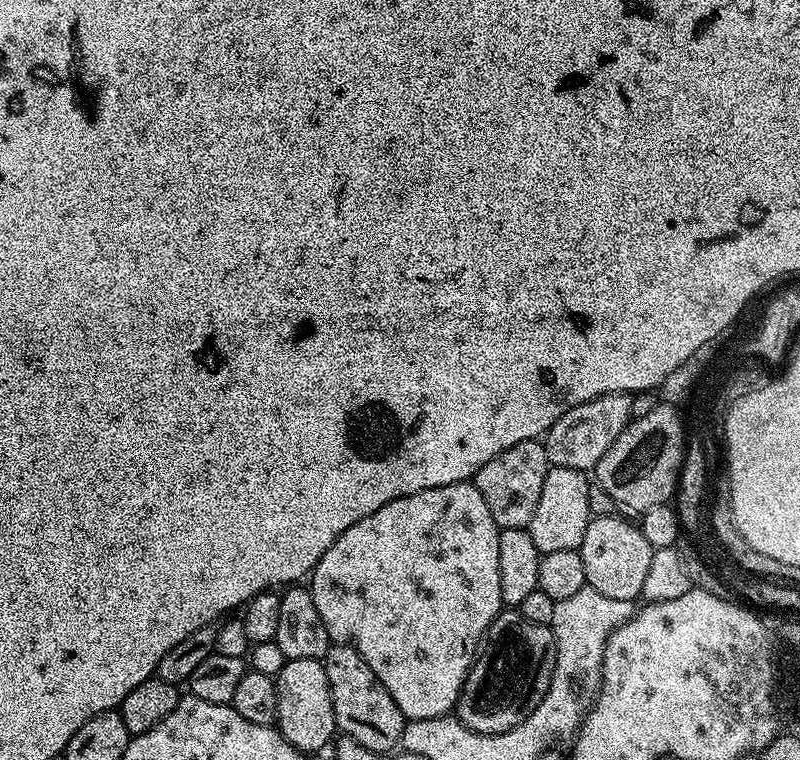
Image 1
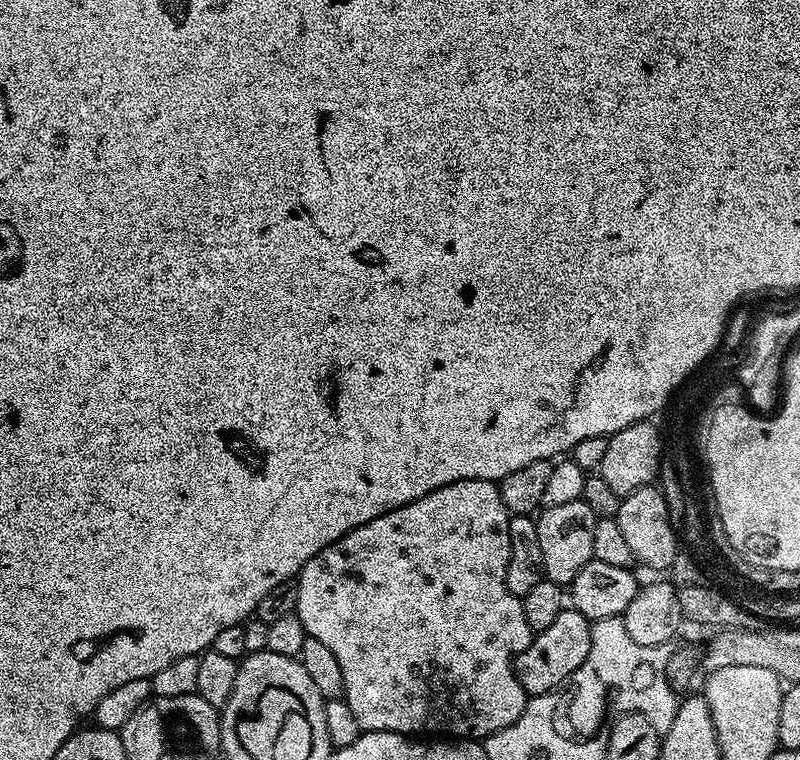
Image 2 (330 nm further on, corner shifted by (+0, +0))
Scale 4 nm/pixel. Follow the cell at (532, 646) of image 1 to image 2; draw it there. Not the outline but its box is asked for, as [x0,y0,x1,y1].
[514,606,593,697]

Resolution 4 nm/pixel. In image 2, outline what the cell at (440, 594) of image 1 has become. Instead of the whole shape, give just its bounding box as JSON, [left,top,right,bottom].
[295,480,534,738]

